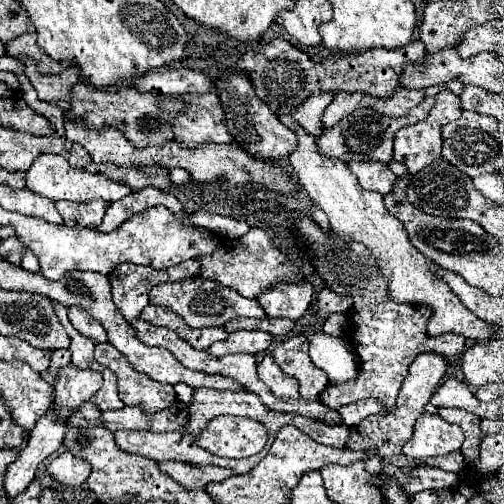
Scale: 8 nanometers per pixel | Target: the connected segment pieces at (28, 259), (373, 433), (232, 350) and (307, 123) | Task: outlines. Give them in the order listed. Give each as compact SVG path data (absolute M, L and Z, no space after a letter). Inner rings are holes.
M24 248L24 258L22 258L22 268L24 270L30 270L30 272L38 272L40 270L40 264L38 264L38 258L32 250Z
M418 354L410 366L408 378L404 380L400 388L396 410L390 414L382 414L382 416L376 414L372 418L366 418L358 426L350 426L350 438L346 446L357 451L361 444L366 444L366 448L376 448L382 458L402 454L402 446L410 440L414 424L424 414L424 406L426 402L430 402L430 396L440 384L440 378L446 374L446 368L448 368L448 360L442 354Z
M236 330L228 336L224 342L216 342L208 348L208 352L216 358L222 358L226 354L258 354L266 352L268 346L272 344L272 334L260 332L260 330Z
M312 94L312 98L304 100L298 106L298 110L294 112L294 118L308 134L320 136L324 132L324 124L320 122L320 118L330 102L332 102L332 94Z

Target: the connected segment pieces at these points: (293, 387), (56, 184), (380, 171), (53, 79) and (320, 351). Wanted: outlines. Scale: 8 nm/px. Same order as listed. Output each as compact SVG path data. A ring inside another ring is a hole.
M266 354L262 358L262 362L258 364L258 376L272 390L272 394L276 398L284 398L284 400L288 400L288 398L300 398L296 378L284 374L280 370L280 366L274 362L272 354Z
M42 154L40 158L36 158L32 168L26 172L26 186L35 194L53 201L88 202L94 198L102 198L106 202L116 202L132 192L132 188L128 188L128 184L114 182L114 180L106 178L104 174L90 174L84 168L72 168L66 162L66 158L60 158L56 154Z
M350 162L348 168L352 170L352 174L356 174L358 184L364 190L388 194L396 182L396 176L382 162Z
M18 58L18 60L24 64L24 74L36 88L38 98L42 102L50 102L60 108L68 106L68 90L72 90L72 86L80 82L80 72L76 66L70 66L60 74L40 74L32 58Z
M314 332L308 338L310 358L312 362L328 372L330 382L348 382L356 378L358 364L352 348L338 336L330 336L324 332Z

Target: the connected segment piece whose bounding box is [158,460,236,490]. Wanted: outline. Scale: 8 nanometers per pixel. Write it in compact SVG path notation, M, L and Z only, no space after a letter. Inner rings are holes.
M164 460L158 464L160 470L168 476L172 476L178 484L182 484L188 490L202 490L210 482L226 480L228 476L234 476L236 472L230 468L216 468L216 466L192 466L190 462L172 462Z

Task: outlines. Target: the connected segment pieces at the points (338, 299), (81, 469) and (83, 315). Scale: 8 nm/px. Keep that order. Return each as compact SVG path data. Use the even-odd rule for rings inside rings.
M324 288L316 296L316 314L322 320L326 320L328 316L338 314L338 312L348 312L350 308L352 308L352 300L346 296L338 296L332 290Z
M62 452L60 456L56 456L50 466L48 472L50 476L60 482L60 484L68 484L68 486L80 486L82 482L86 482L86 478L90 476L90 468L88 462L72 456L70 452Z
M68 306L68 320L72 322L72 326L86 338L92 338L96 342L108 342L106 330L102 328L100 322L96 322L86 310L82 310L80 306Z

